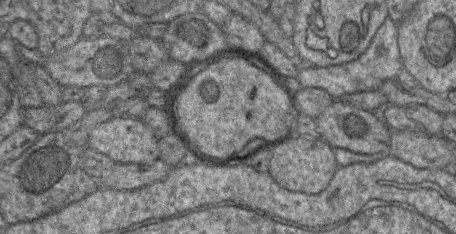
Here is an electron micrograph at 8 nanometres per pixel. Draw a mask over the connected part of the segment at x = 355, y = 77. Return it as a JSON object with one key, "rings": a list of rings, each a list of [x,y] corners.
{"rings":[[[387,17],[360,57],[348,63],[328,67],[303,65],[299,67],[296,78],[302,87],[324,89],[334,100],[339,100],[346,94],[378,90],[386,80],[396,79],[403,68],[398,46],[398,24]]]}

